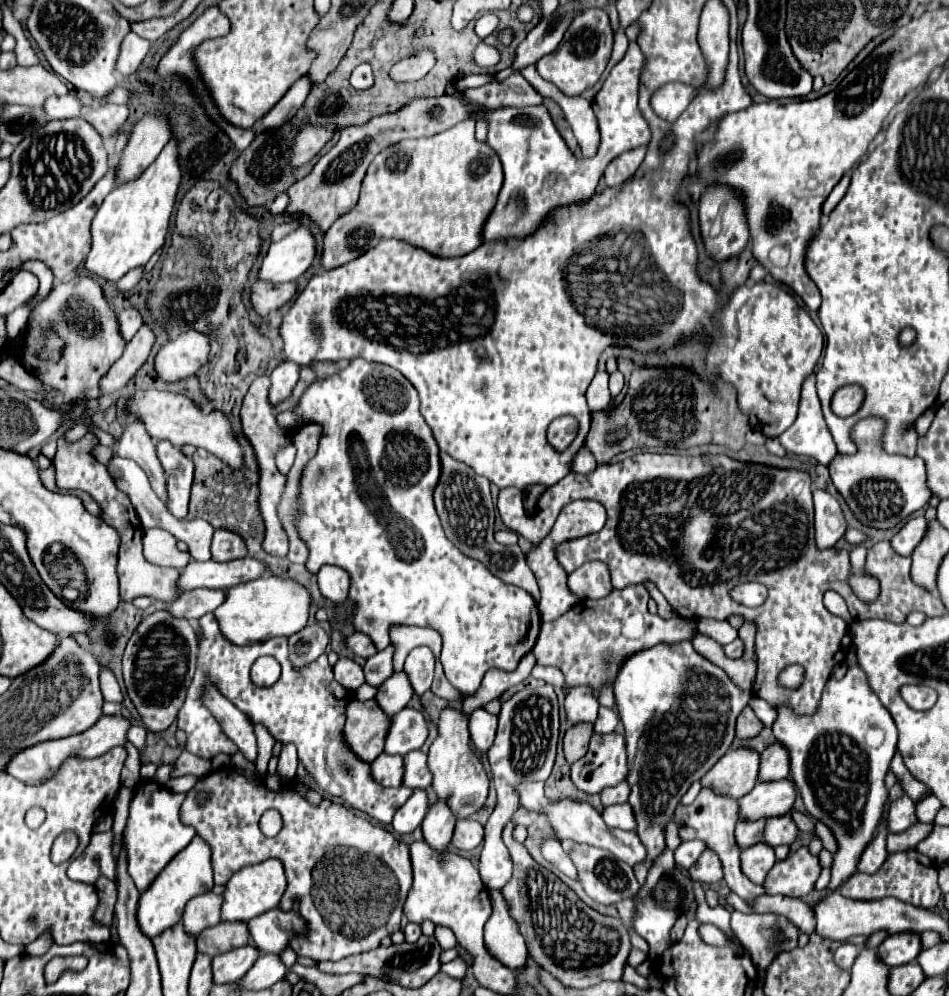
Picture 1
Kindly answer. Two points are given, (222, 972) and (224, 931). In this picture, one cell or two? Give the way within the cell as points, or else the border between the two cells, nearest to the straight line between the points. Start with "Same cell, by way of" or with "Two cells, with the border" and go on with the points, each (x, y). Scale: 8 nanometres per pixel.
Two cells, with the border (212, 957), (229, 952), (229, 950), (235, 950), (235, 948), (242, 948), (251, 942)

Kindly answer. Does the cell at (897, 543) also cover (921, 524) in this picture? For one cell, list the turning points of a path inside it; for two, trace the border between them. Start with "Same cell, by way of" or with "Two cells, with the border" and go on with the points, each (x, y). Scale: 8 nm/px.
Same cell, by way of (906, 545)

